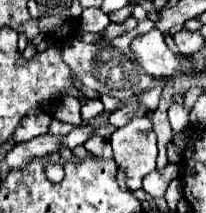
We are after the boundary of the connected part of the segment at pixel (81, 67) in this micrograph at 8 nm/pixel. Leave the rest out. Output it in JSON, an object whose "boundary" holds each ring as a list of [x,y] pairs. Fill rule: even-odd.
{"boundary":[[[144,20],[140,22],[132,32],[128,34],[122,34],[110,42],[102,40],[100,44],[86,44],[86,42],[80,42],[80,40],[72,40],[64,50],[62,50],[62,60],[68,64],[68,68],[72,70],[72,74],[78,78],[78,82],[86,88],[92,88],[96,90],[98,94],[108,94],[108,96],[116,96],[120,100],[126,100],[126,98],[132,98],[132,96],[138,96],[140,92],[144,92],[150,82],[152,82],[152,76],[146,76],[146,72],[140,68],[140,64],[136,62],[132,50],[130,50],[130,44],[136,36],[140,34],[146,34],[154,28],[156,22],[152,20]]]}

